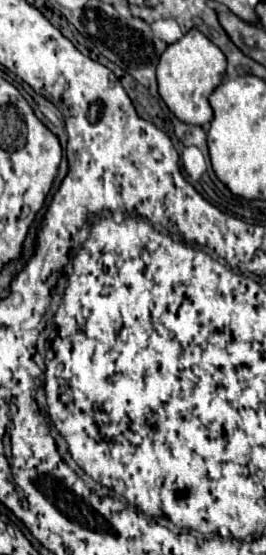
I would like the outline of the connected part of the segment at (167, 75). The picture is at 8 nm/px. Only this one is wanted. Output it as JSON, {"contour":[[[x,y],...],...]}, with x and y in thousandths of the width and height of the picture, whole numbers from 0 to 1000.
{"contour":[[[718,50],[680,72],[628,83],[590,115],[590,151],[598,169],[628,195],[695,223],[778,223],[801,216],[801,195],[786,187],[793,166],[831,151],[846,137],[853,108],[838,94],[771,68],[748,54]]]}

